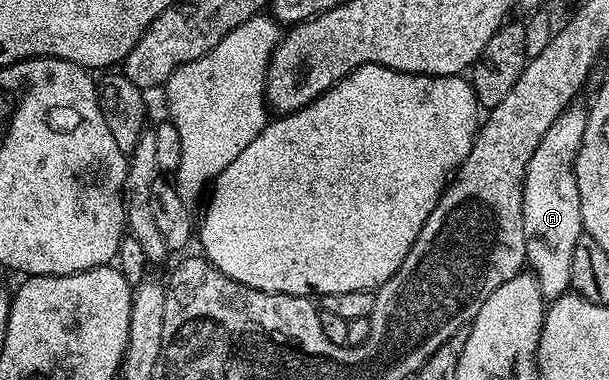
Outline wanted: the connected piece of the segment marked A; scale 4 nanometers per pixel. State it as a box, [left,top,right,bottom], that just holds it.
[523,105,588,301]

